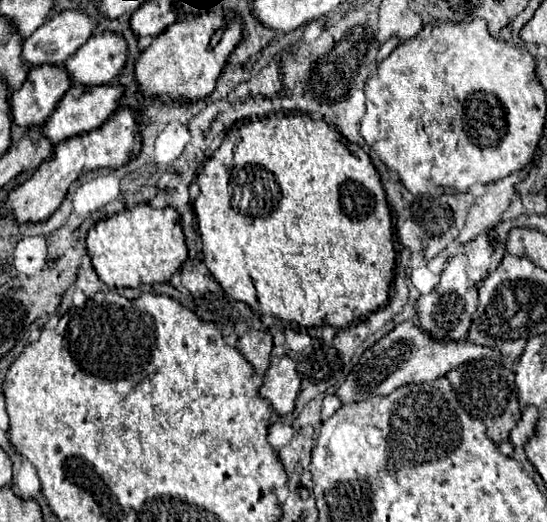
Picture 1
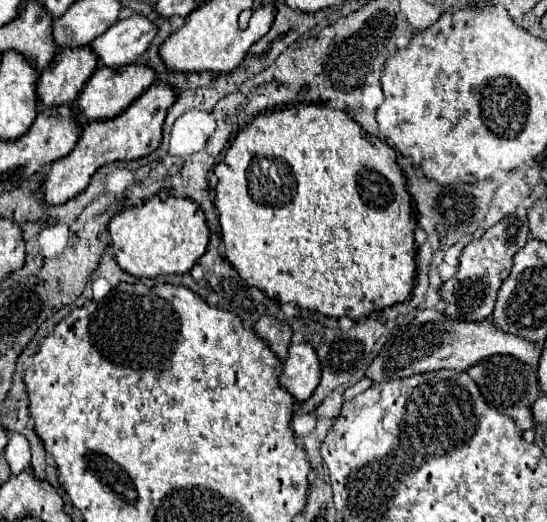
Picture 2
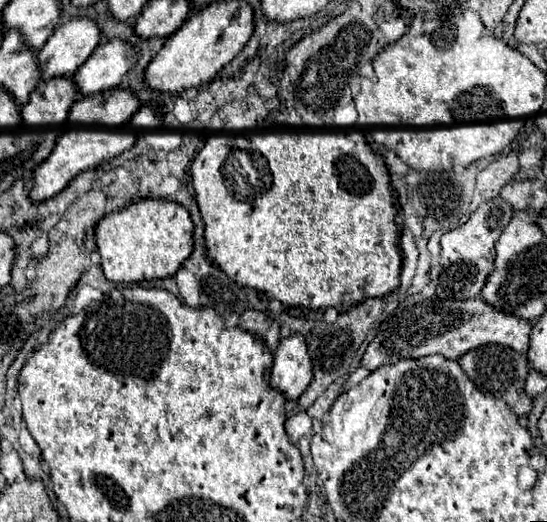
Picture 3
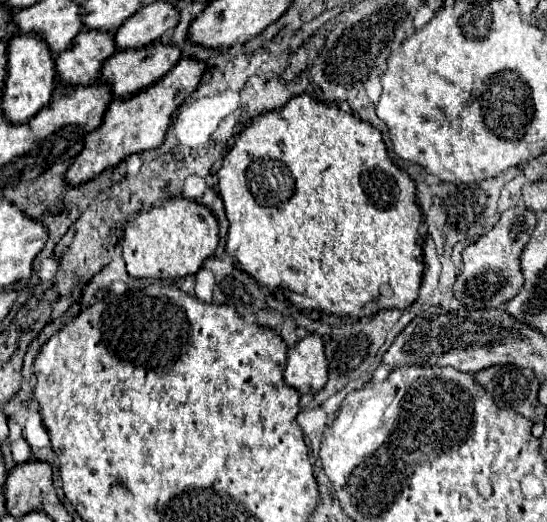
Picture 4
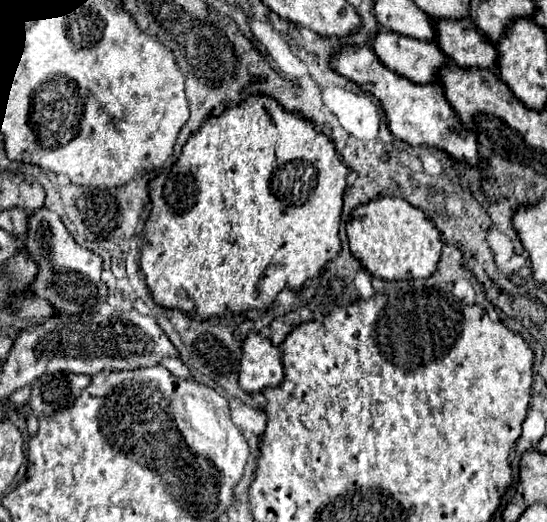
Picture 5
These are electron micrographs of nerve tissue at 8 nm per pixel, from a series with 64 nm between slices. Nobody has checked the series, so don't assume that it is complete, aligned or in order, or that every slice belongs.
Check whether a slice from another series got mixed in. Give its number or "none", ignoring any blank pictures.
none

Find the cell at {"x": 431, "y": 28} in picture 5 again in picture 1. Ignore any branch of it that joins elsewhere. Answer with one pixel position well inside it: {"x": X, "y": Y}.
{"x": 100, "y": 60}

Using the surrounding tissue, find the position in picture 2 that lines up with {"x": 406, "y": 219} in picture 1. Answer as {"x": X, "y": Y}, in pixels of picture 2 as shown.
{"x": 424, "y": 209}

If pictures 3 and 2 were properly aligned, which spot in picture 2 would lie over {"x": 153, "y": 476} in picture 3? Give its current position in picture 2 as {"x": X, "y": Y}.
{"x": 160, "y": 466}

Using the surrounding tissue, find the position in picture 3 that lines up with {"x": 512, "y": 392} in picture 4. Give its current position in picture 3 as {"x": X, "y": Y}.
{"x": 500, "y": 377}

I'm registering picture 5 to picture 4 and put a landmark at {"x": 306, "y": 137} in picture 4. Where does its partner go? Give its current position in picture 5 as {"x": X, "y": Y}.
{"x": 258, "y": 139}

